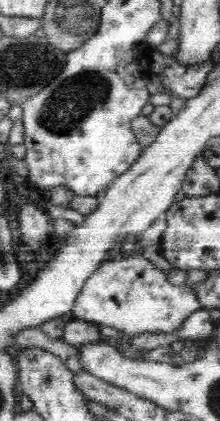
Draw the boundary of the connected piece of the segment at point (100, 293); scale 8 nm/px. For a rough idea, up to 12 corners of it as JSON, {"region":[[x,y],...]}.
{"region":[[142,254],[105,260],[72,307],[123,338],[176,336],[204,306]]}

